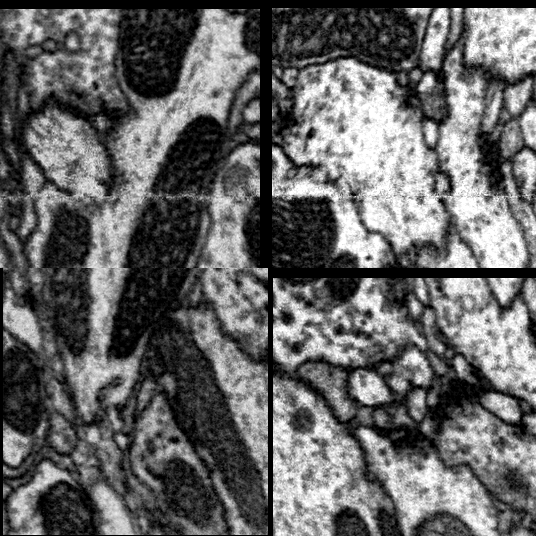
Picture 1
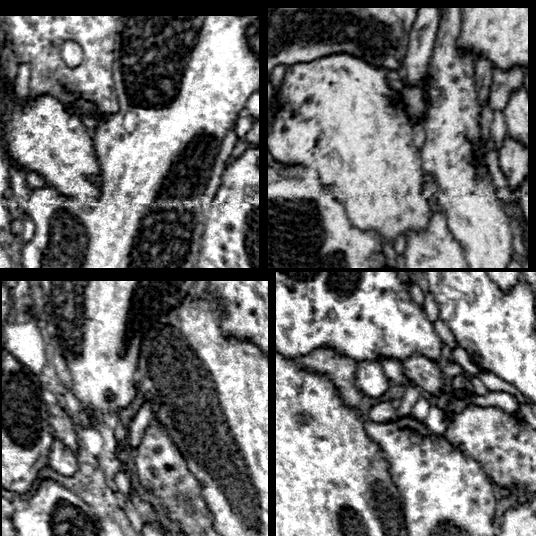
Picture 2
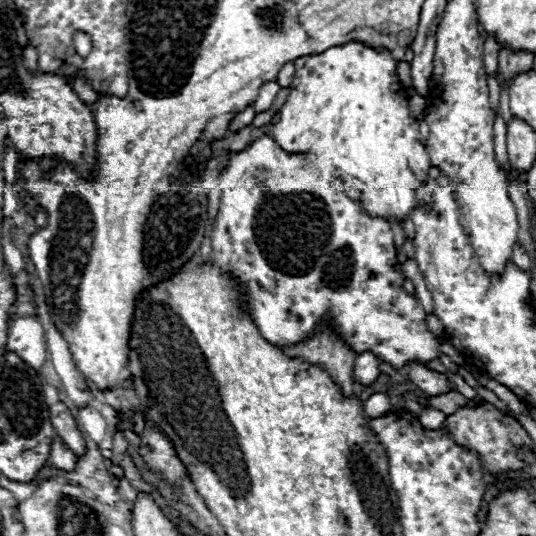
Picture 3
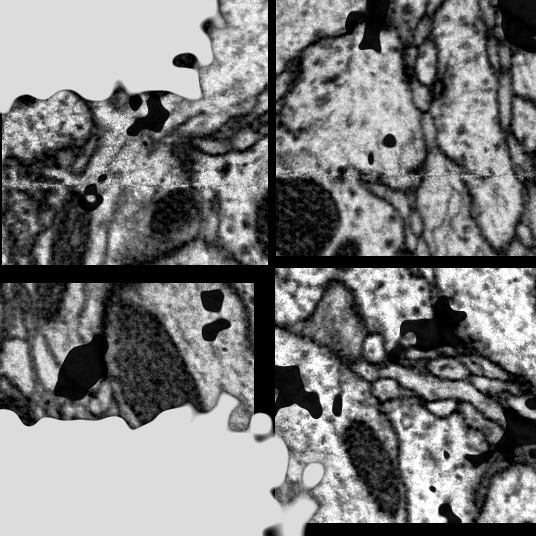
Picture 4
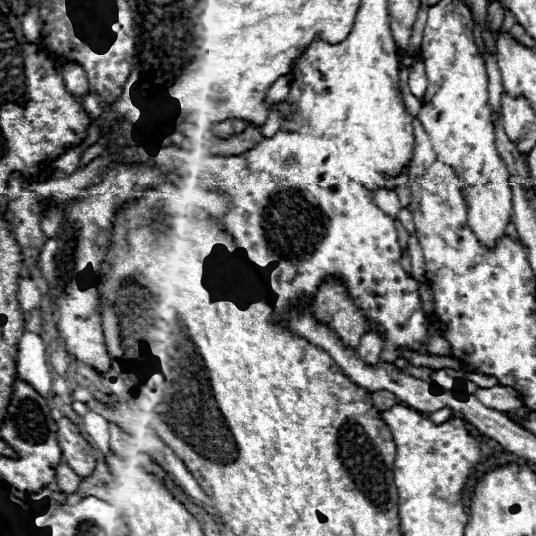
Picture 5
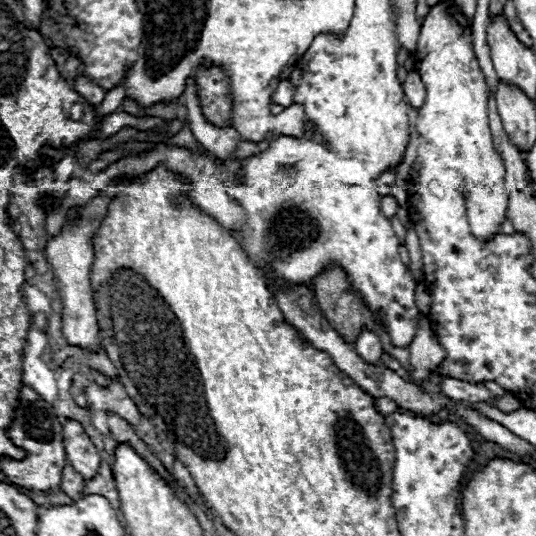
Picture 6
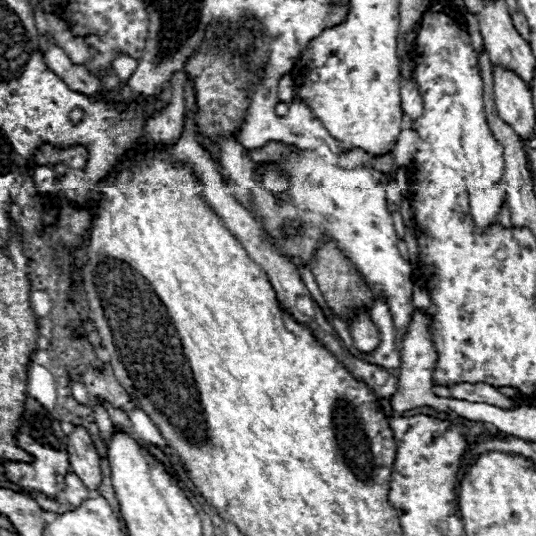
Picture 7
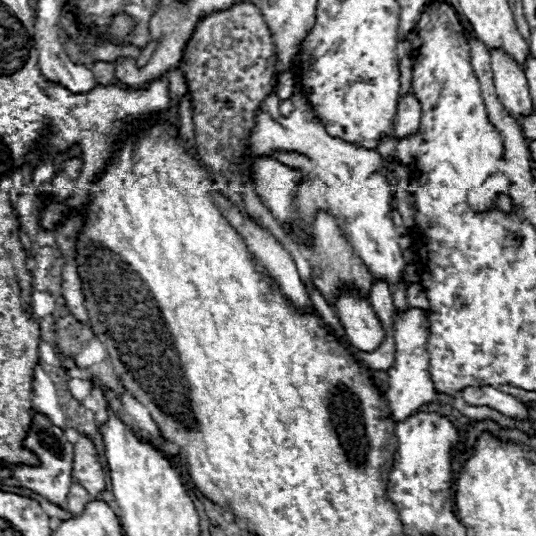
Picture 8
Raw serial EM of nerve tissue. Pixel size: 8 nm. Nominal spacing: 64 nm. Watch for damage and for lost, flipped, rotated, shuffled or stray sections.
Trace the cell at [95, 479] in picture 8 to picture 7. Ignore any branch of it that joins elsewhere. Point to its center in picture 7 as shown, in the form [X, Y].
[85, 462]

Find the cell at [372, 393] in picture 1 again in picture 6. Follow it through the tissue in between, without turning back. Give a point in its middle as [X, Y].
[369, 349]

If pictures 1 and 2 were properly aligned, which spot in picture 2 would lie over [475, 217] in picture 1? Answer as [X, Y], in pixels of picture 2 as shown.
[463, 216]

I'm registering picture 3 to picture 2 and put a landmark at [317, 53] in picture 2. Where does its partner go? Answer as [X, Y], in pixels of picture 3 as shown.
[326, 46]

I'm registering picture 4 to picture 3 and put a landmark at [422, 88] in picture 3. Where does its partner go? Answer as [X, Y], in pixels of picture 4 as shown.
[429, 75]

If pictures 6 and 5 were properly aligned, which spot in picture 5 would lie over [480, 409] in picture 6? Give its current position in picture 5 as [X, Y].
[481, 404]

